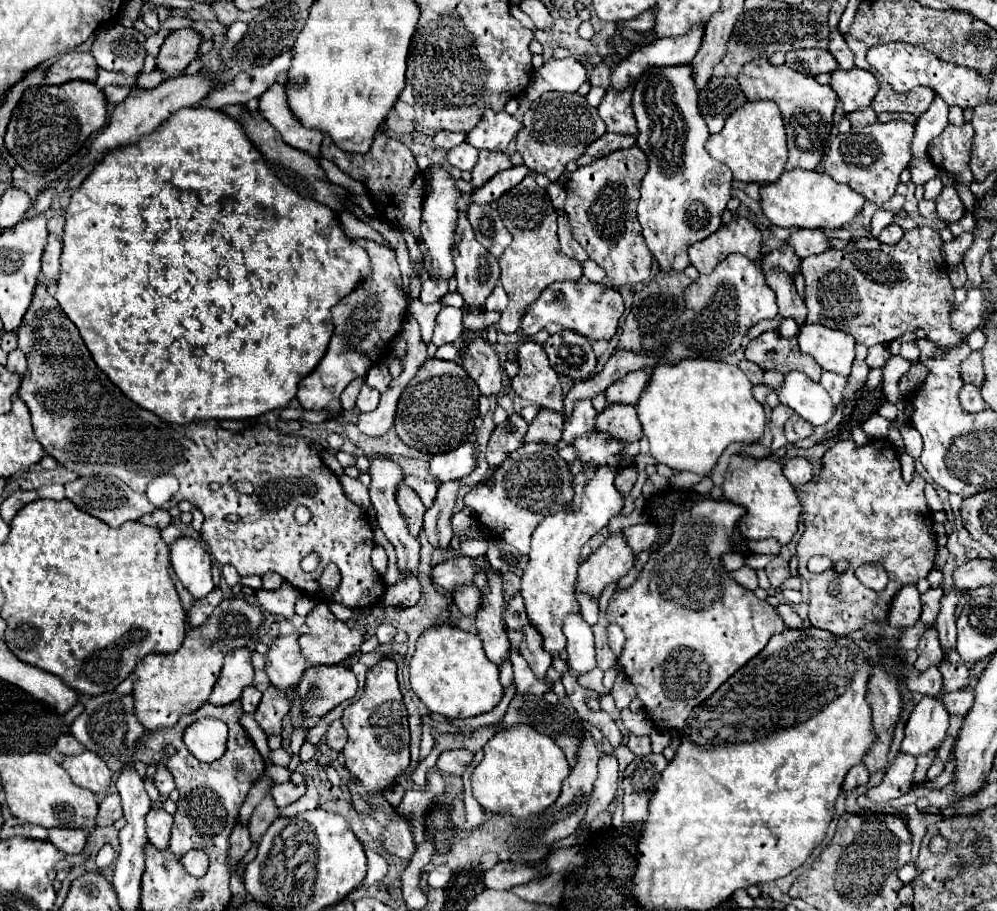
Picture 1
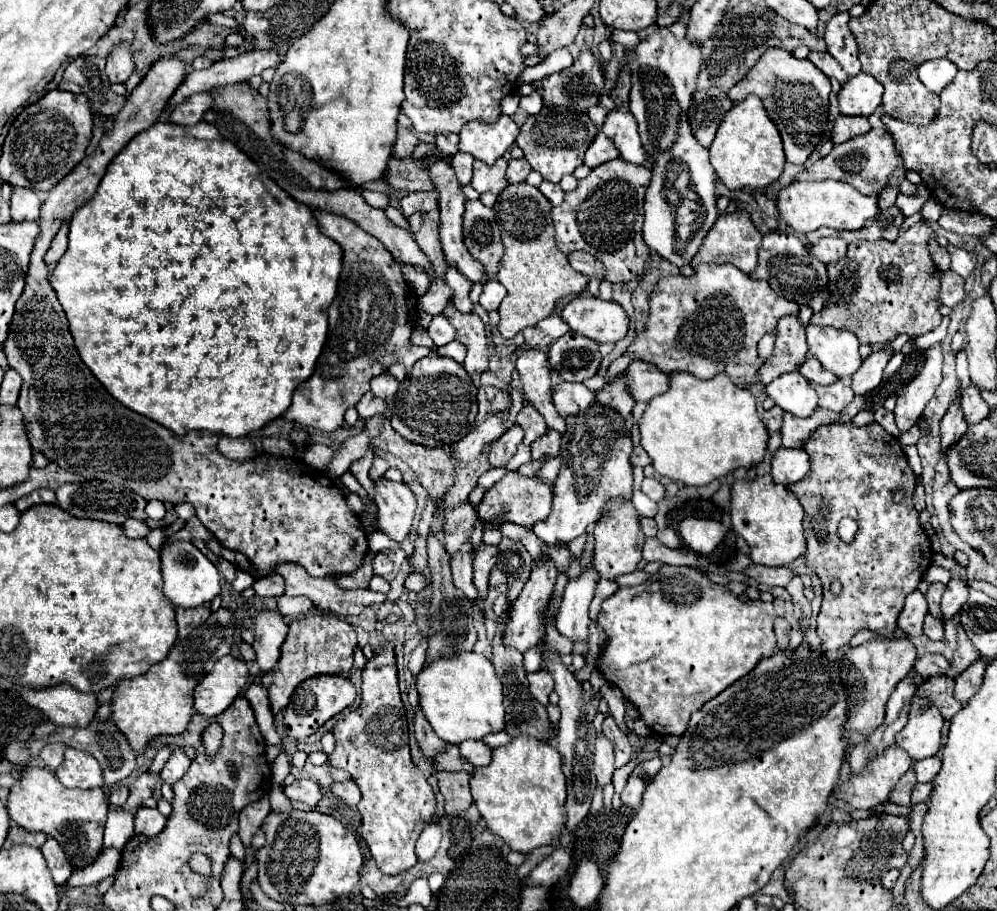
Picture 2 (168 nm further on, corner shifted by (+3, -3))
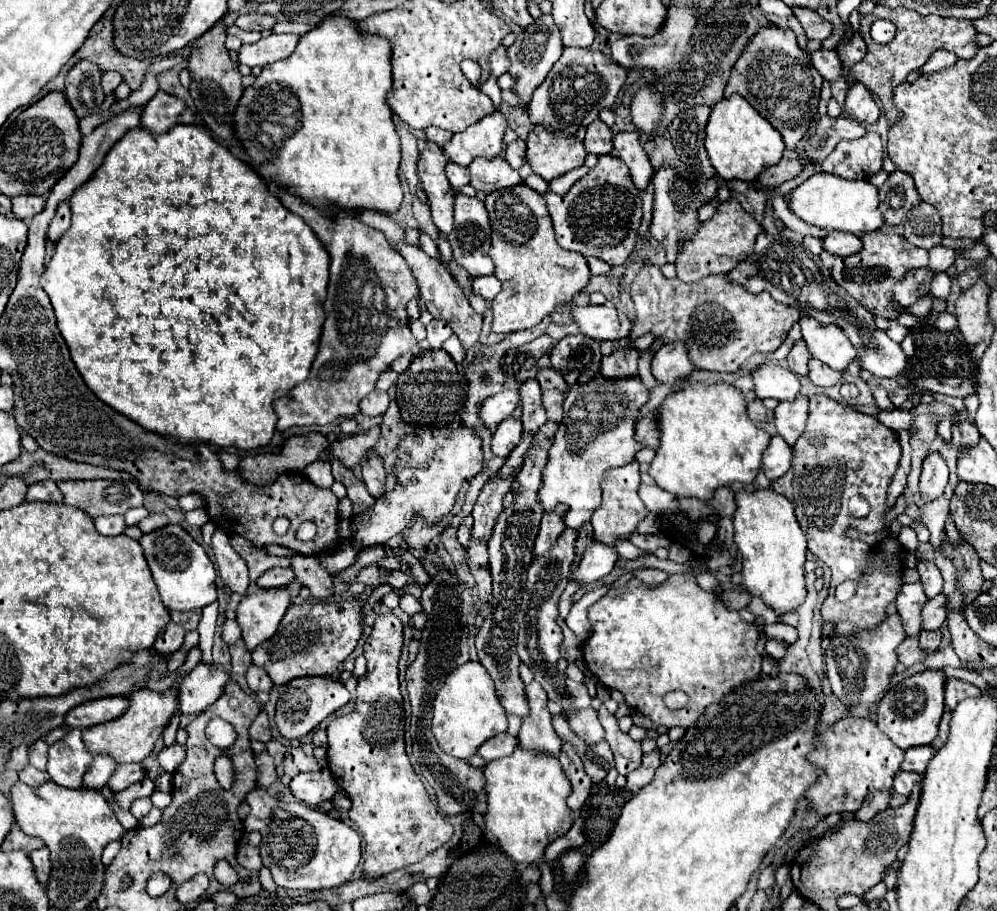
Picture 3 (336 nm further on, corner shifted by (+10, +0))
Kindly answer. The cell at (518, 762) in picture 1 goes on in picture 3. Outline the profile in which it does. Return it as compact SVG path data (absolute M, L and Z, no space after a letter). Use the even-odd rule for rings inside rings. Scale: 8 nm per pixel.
M516 747L512 755L486 763L482 771L486 777L488 805L484 813L486 829L496 835L502 851L514 863L526 867L542 861L544 847L562 837L572 825L572 815L566 807L570 781L566 779L558 759Z

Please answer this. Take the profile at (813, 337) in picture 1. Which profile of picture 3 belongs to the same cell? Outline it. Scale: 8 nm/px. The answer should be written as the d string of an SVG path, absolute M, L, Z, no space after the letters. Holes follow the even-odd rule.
M802 317L802 337L814 359L820 359L834 371L846 371L856 359L856 349L838 325L822 325L812 317Z

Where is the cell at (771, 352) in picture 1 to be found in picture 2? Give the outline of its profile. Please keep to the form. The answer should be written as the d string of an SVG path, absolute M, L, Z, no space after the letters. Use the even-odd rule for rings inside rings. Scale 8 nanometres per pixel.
M809 358L809 362L805 362L805 366L801 366L801 370L799 370L811 384L823 384L823 386L829 386L829 384L833 384L833 382L837 382L837 376L833 374L833 372L829 372L829 370L825 370L823 366L821 366L821 362L817 360L817 358Z

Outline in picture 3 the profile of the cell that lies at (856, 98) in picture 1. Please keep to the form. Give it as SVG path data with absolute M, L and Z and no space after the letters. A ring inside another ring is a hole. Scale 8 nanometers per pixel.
M854 83L848 87L844 111L856 121L874 123L880 117L880 109L878 109L870 89L864 83Z

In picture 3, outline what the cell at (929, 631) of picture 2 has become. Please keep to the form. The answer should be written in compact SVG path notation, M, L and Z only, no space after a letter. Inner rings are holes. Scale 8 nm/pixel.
M922 631L920 633L920 647L928 651L936 651L940 647L942 633L940 631Z

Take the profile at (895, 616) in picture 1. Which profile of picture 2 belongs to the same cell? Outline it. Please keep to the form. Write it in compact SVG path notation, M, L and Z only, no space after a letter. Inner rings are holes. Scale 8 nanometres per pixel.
M915 590L913 594L909 594L909 598L905 600L905 606L899 614L897 626L907 634L907 636L921 636L923 634L923 620L929 614L927 610L927 600L925 596Z

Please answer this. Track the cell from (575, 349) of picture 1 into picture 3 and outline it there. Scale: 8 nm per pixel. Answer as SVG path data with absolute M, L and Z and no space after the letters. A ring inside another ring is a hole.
M566 335L564 339L560 339L550 353L550 363L554 369L558 369L568 385L584 385L590 379L594 379L600 371L600 343L586 337L586 335Z

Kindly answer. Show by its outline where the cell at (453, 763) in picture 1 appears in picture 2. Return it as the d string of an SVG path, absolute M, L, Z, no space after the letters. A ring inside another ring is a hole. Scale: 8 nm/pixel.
M469 740L469 742L463 742L459 746L461 754L473 764L473 766L487 766L491 762L491 752L493 748L487 746L485 742L481 740Z

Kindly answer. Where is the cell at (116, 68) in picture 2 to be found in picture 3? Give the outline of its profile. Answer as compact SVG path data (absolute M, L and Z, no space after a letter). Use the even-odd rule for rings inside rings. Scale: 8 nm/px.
M104 71L102 73L102 89L106 95L110 95L120 83L122 83L122 75L118 75L118 71Z

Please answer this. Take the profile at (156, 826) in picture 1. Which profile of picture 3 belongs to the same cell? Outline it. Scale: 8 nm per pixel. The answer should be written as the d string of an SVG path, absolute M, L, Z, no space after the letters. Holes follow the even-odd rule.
M142 797L142 799L138 799L136 803L132 803L130 813L132 813L136 819L142 819L142 817L148 815L150 809L152 809L152 801L150 801L148 797Z

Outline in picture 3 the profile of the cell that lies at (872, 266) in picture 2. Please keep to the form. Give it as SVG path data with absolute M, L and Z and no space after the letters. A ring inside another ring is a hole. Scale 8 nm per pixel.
M874 231L866 233L862 237L862 251L848 255L848 257L838 257L828 251L820 253L820 259L826 267L830 267L832 279L848 291L850 297L854 297L858 303L862 303L874 317L882 315L886 319L898 319L902 311L894 307L894 293L892 287L906 277L908 271L912 269L924 269L928 263L928 251L918 249L912 243L906 241L906 237L896 235L896 233L886 233L886 231Z

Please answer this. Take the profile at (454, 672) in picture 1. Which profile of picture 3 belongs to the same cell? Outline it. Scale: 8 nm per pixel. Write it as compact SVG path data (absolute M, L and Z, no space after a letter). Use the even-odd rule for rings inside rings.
M468 661L446 677L432 703L432 733L448 755L468 759L488 737L506 731L506 727L506 711L498 703L494 681L478 661Z

